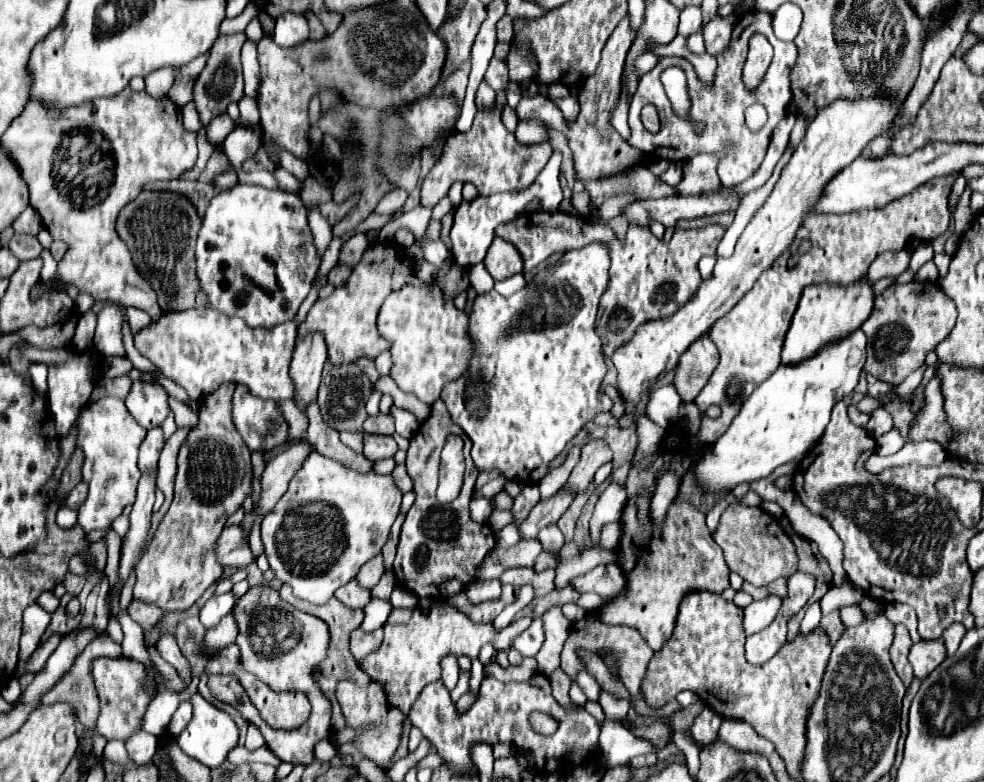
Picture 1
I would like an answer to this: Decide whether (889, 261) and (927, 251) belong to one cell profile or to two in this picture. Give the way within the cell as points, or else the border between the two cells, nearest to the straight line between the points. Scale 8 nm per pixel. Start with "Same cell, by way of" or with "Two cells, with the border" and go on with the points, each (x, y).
Two cells, with the border (909, 270), (909, 264), (912, 258), (912, 249)

